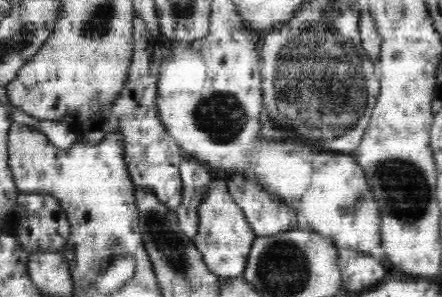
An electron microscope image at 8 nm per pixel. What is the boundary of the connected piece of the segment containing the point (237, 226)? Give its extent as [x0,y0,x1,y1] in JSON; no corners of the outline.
[192,180,256,280]

